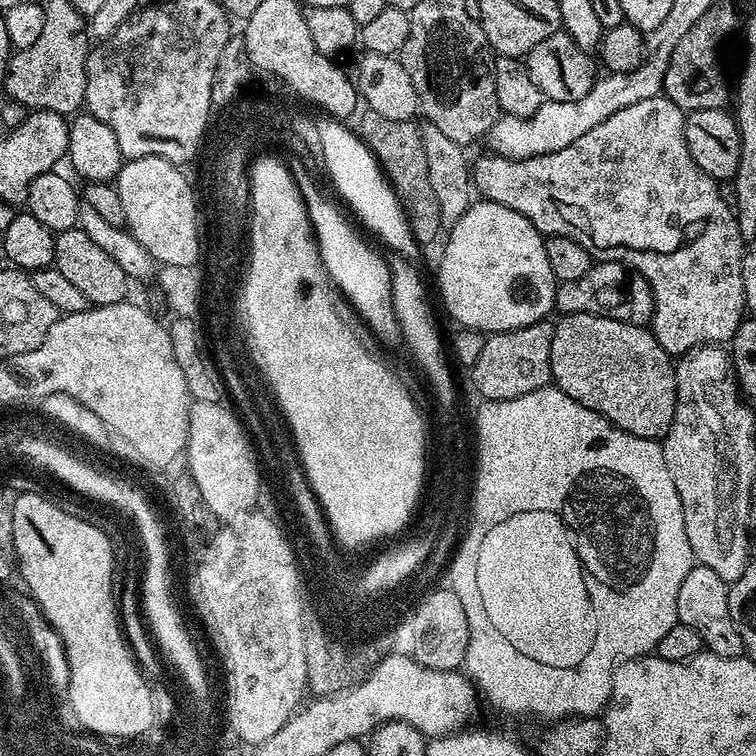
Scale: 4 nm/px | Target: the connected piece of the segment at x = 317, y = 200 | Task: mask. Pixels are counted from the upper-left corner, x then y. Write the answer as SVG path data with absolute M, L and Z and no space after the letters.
M301 180L296 184L304 199L307 216L311 220L312 232L319 246L320 257L331 283L339 291L342 290L343 297L348 302L356 300L352 308L358 316L361 314L372 316L366 319L374 324L372 328L380 332L388 332L388 334L379 334L379 336L399 341L401 329L399 320L394 315L393 300L391 300L391 274L385 257L374 253L360 238L343 214L323 196L321 186L313 186Z

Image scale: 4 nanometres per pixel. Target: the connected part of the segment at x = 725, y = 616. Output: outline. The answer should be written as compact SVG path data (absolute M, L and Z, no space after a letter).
M693 563L690 574L686 574L686 578L682 581L682 586L678 590L678 614L676 619L679 623L690 626L690 630L694 630L694 634L698 634L701 645L707 651L718 654L722 658L738 658L745 655L745 650L742 634L738 634L738 626L734 626L734 618L730 618L729 587L729 581L718 578L718 574L714 574L714 570L710 570L710 566Z

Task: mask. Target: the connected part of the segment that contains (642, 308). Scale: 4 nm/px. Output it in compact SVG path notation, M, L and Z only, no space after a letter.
M606 260L593 263L592 268L582 274L582 278L559 281L554 308L557 313L566 316L594 314L602 318L621 320L627 324L647 325L652 319L652 291L646 278L616 260Z

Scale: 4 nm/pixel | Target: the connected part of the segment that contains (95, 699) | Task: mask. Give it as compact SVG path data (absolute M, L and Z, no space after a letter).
M21 491L14 502L14 550L18 576L24 579L23 587L28 596L35 600L64 644L69 664L67 700L72 704L75 723L89 733L94 730L117 731L122 738L138 738L142 725L149 724L152 716L149 693L153 685L144 681L145 673L137 664L124 635L118 615L118 596L115 591L112 593L114 573L106 566L107 541L99 523L91 524L36 492Z

